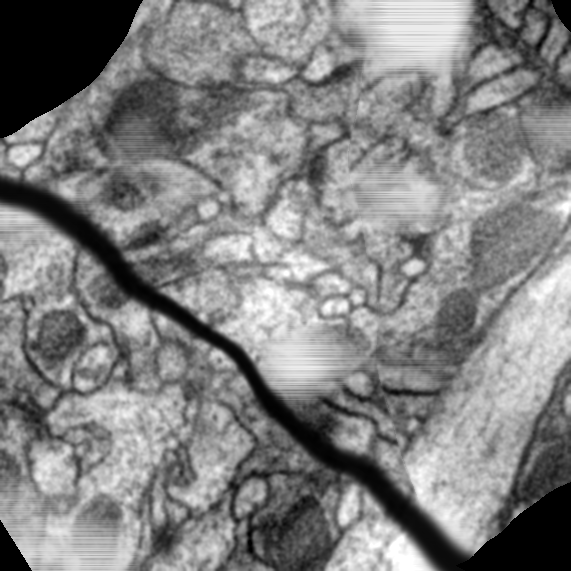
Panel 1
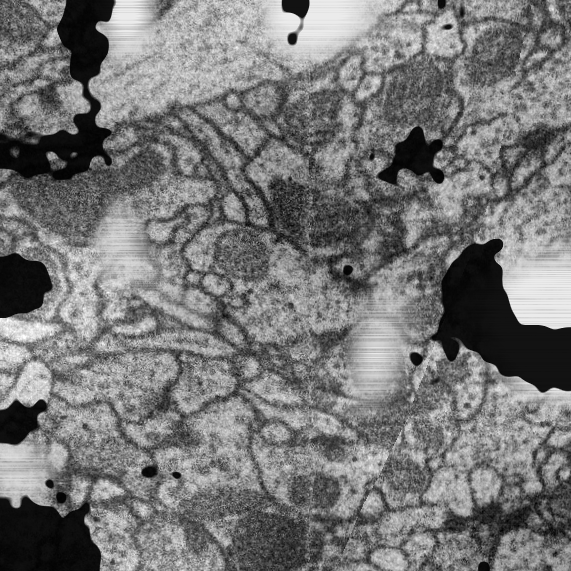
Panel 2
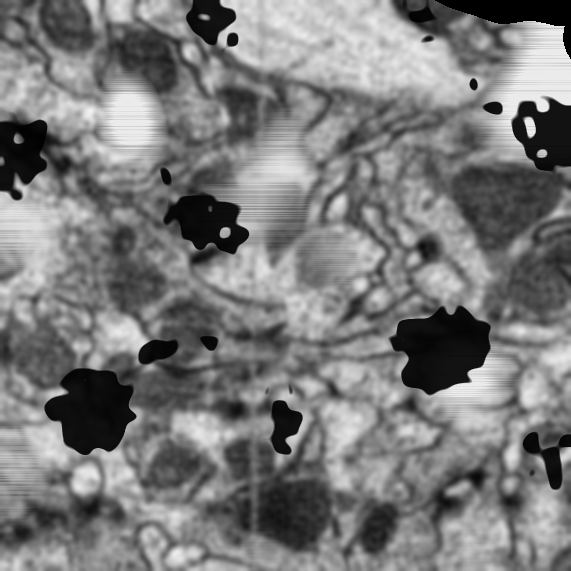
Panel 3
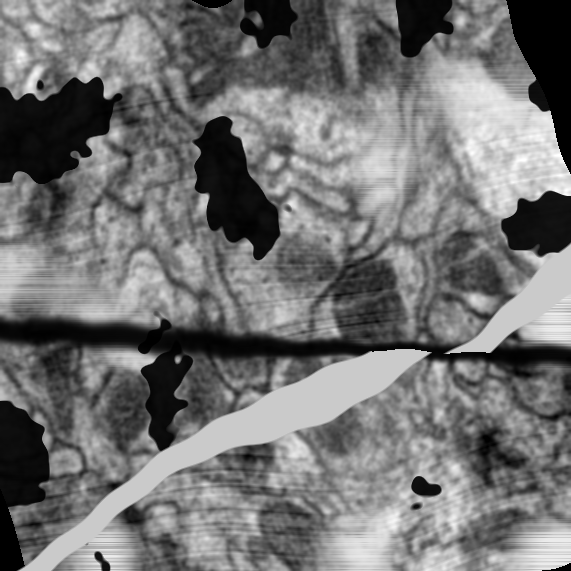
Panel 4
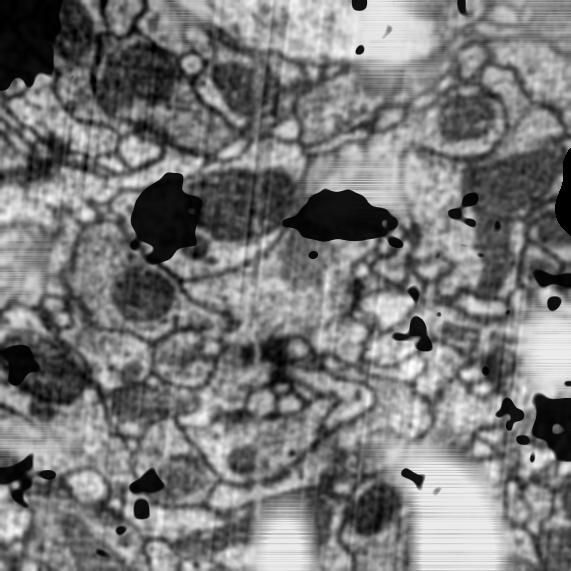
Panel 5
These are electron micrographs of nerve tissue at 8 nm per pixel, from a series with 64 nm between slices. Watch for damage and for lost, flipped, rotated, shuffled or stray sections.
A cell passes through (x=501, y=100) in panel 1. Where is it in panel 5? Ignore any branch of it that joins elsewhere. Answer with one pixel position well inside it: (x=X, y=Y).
(x=486, y=309)

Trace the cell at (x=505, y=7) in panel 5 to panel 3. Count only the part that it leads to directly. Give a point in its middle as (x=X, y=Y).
(x=512, y=37)

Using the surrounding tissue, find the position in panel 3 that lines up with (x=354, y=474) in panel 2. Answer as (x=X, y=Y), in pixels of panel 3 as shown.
(x=208, y=444)

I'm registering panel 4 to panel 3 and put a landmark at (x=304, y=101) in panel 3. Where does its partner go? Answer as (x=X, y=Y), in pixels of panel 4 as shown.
(x=459, y=214)

